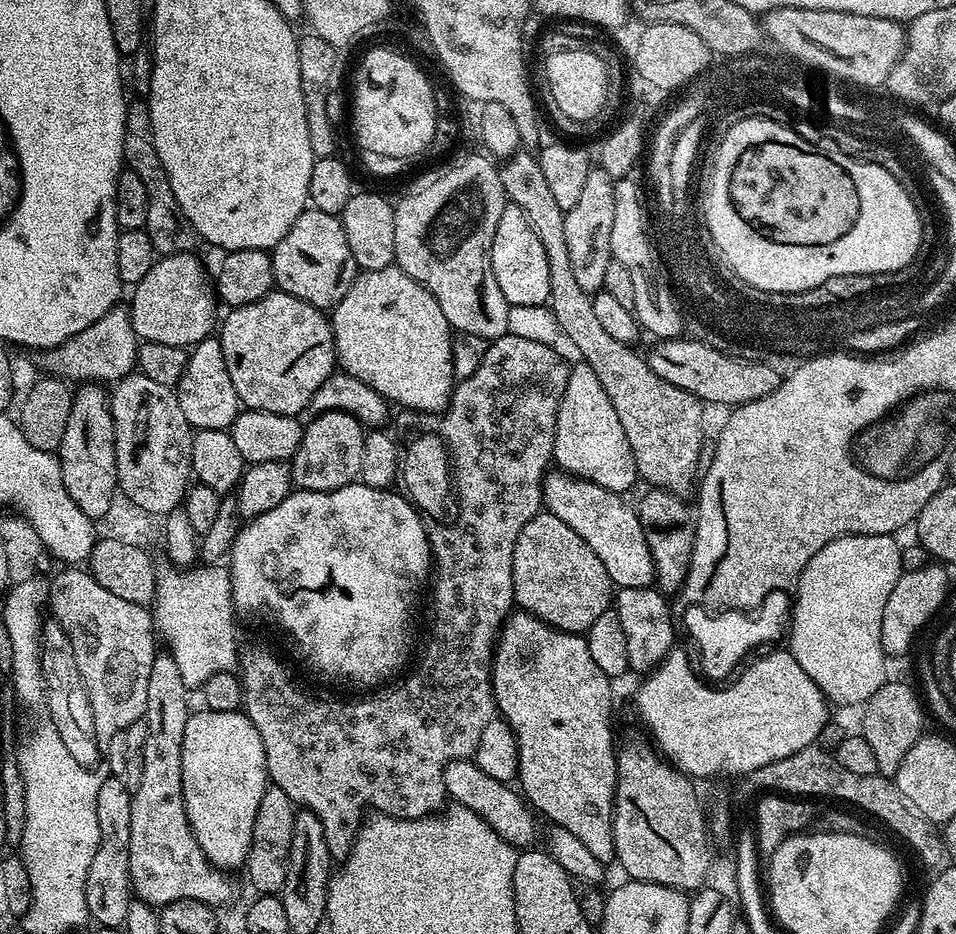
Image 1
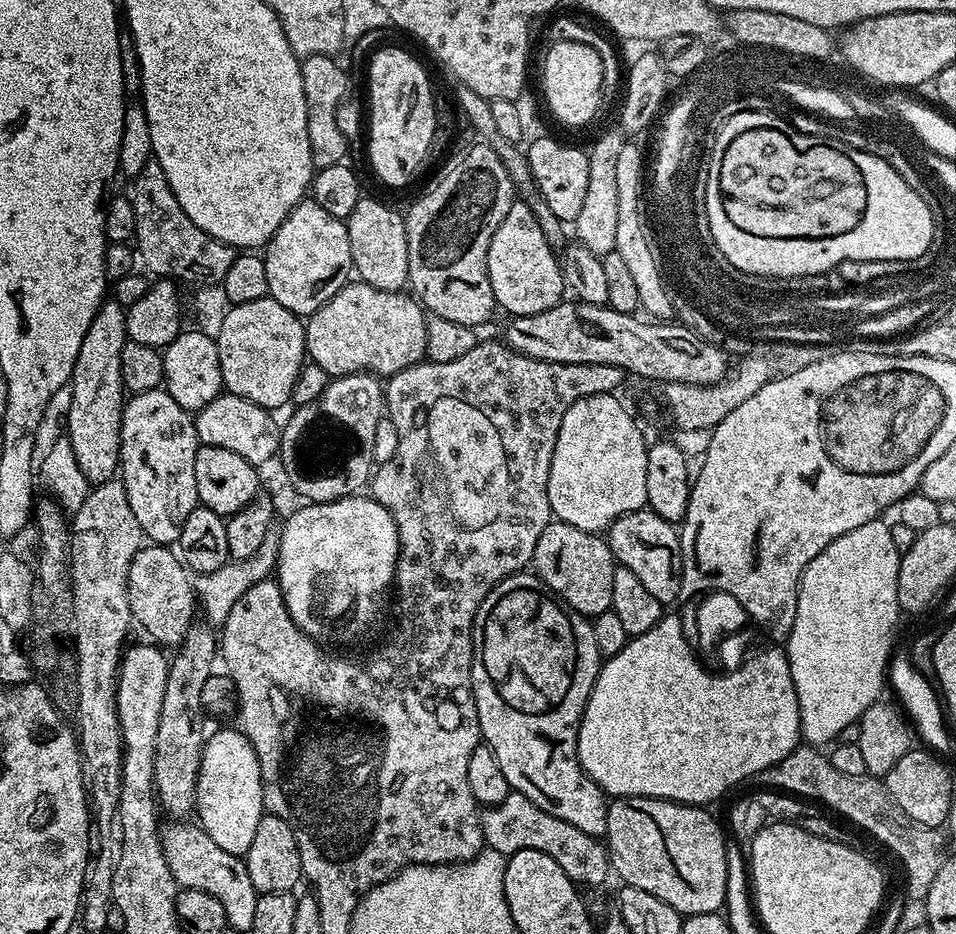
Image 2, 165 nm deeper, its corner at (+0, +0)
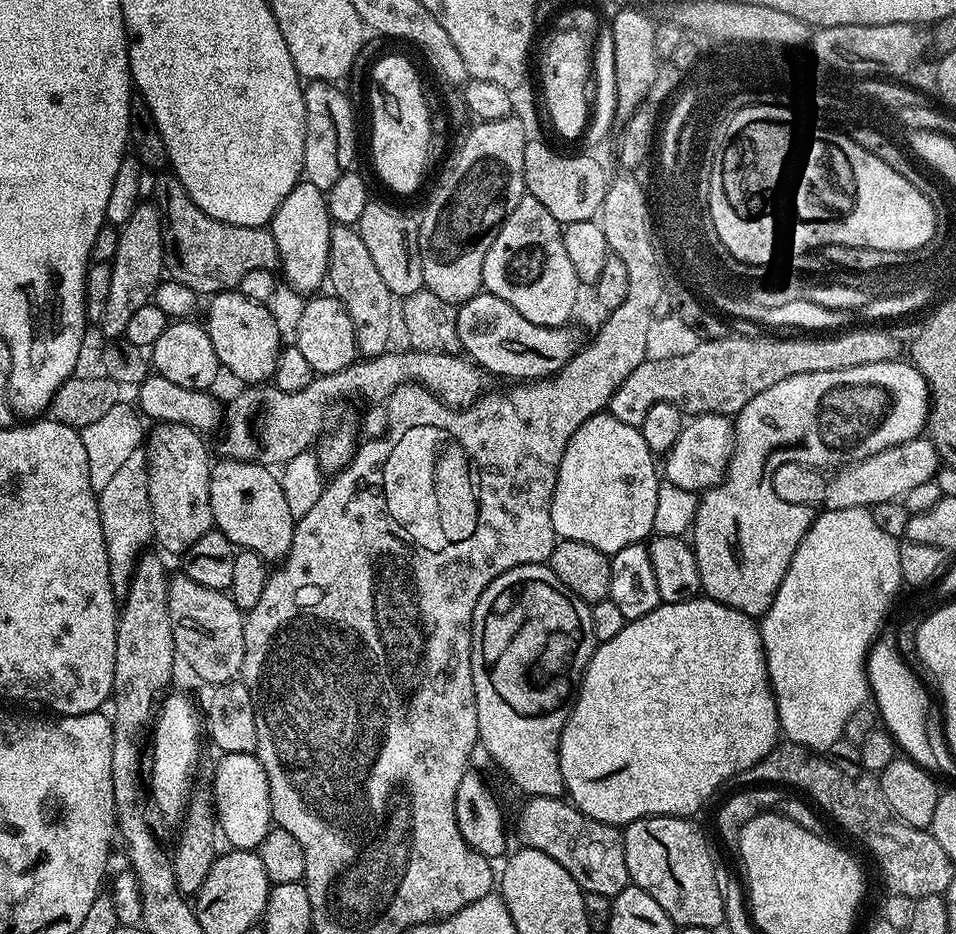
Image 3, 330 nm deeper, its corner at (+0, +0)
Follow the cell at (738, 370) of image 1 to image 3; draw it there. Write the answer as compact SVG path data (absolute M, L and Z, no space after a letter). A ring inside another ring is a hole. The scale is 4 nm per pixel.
M487 290L477 292L474 298L459 305L456 308L456 321L460 347L466 353L467 359L479 364L493 377L505 376L512 380L508 382L531 382L546 376L555 376L569 364L578 351L576 336L571 332L571 327L538 326L522 318L522 314L518 314L518 310L510 306L510 302L502 302L502 298Z

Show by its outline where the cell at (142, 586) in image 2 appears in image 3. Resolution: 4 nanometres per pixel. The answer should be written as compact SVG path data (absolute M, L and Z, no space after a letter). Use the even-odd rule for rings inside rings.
M173 575L168 581L168 609L174 634L176 655L208 686L225 684L237 679L244 667L245 613L232 601L227 591L198 586L186 575Z

